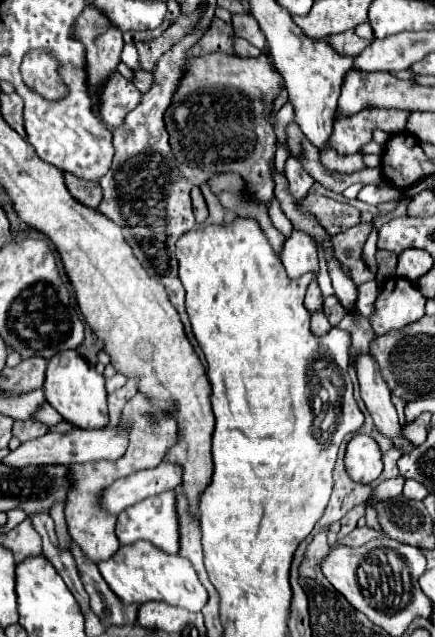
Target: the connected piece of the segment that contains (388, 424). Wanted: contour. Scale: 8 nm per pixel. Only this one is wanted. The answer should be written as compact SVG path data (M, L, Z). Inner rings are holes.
M361 355L359 359L355 359L355 369L359 377L359 387L361 387L361 399L365 401L365 407L371 413L377 431L385 435L393 443L393 447L399 449L401 453L411 453L415 445L409 443L403 435L403 427L391 403L389 387L381 379L377 363L373 361L371 355Z

